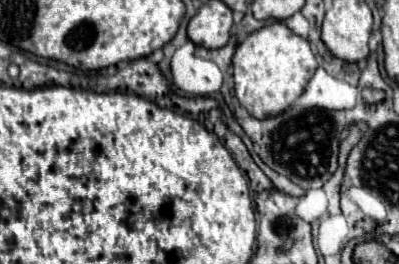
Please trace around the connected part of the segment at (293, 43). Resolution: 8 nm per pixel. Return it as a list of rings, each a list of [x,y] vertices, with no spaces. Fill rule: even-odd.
[[[273,22],[249,34],[233,54],[233,80],[239,104],[255,118],[269,118],[289,108],[317,70],[309,42],[293,34],[283,22]]]

